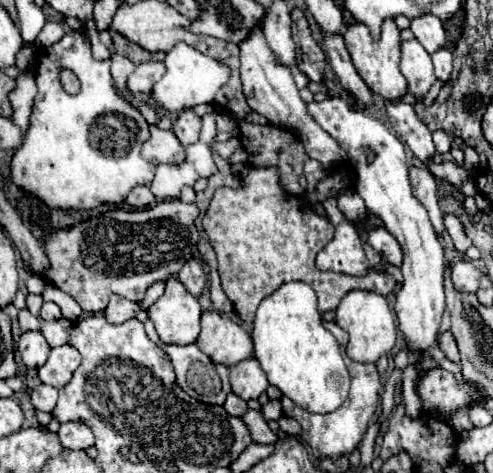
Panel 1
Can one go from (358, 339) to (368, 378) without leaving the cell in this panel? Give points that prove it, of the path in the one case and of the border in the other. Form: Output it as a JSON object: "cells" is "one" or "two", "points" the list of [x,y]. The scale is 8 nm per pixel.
{"cells":"two","points":[[334,321],[349,335],[349,341],[346,345],[347,356],[355,362],[376,364]]}

